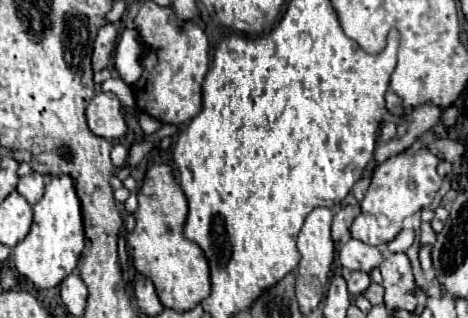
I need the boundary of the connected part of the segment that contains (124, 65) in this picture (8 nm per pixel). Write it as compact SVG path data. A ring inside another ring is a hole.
M134 29L122 31L120 41L116 45L116 53L114 53L114 67L128 85L136 83L142 75L140 53L142 53L142 47L138 43L136 31Z

